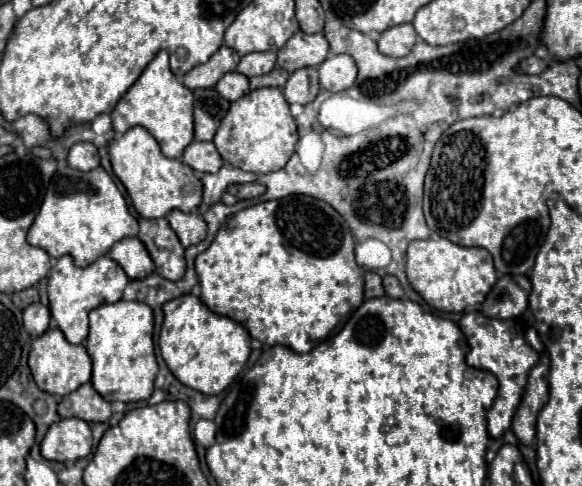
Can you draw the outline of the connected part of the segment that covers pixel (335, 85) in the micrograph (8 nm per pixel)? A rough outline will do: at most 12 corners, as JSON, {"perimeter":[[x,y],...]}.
{"perimeter":[[330,55],[320,67],[326,91],[354,85],[358,67],[350,55]]}

